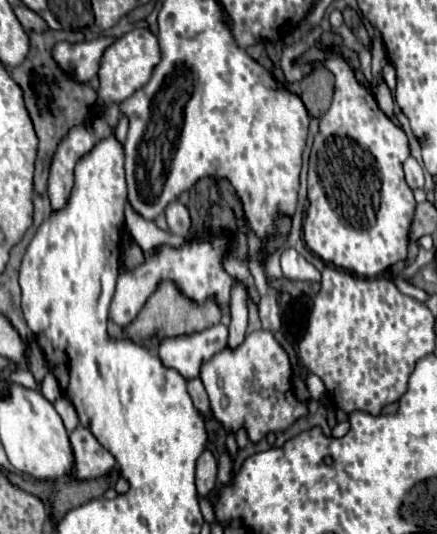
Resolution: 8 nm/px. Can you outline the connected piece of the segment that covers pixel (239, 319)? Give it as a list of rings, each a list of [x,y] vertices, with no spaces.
[[[235,282],[231,294],[231,324],[229,324],[229,348],[235,350],[245,340],[247,328],[247,290],[241,282]]]

